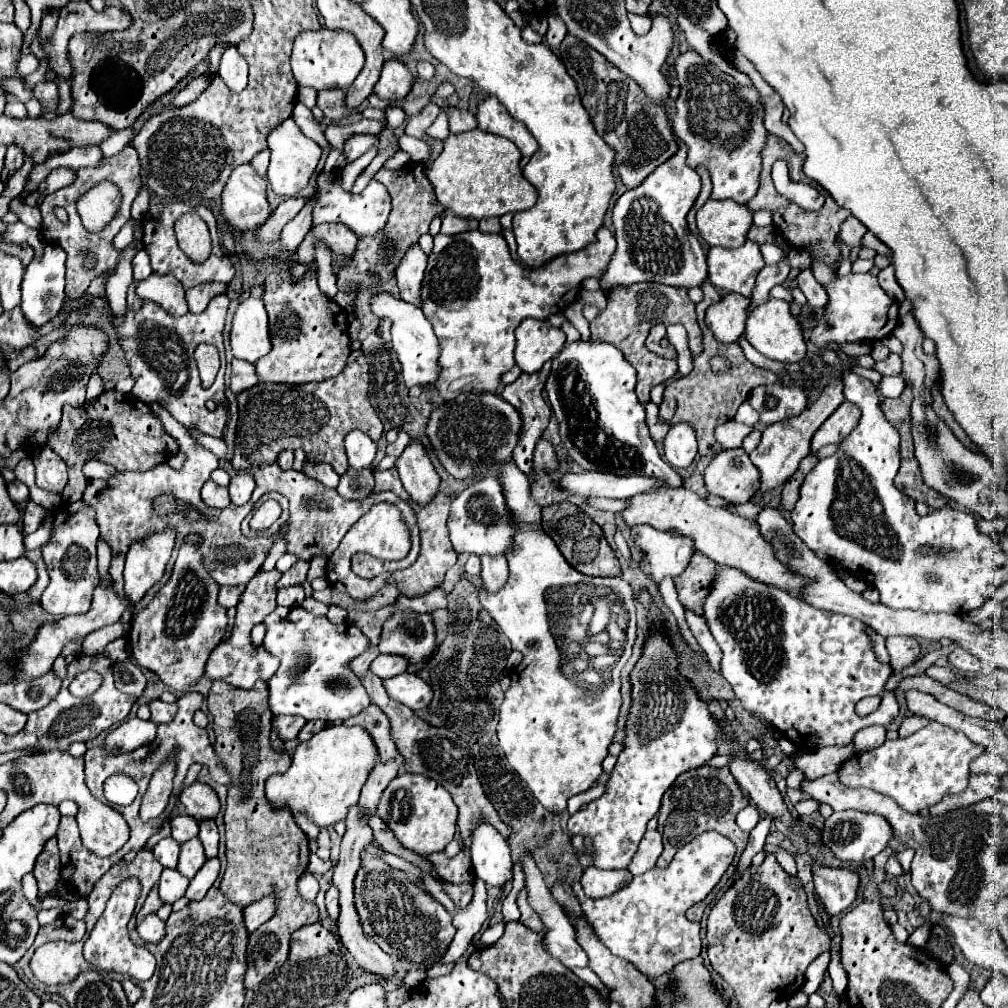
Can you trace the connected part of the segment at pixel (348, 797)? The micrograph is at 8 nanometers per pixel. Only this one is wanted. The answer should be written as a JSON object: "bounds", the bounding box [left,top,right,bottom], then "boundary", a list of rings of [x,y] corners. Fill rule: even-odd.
{"bounds":[266,725,378,827],"boundary":[[[332,725],[296,747],[290,769],[266,781],[266,797],[276,807],[286,805],[292,813],[308,815],[318,827],[330,827],[344,819],[348,809],[358,803],[360,789],[376,763],[378,749],[366,729]]]}

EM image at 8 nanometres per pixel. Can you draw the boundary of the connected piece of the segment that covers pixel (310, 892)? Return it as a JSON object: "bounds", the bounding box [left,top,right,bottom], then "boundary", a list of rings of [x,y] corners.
{"bounds":[298,873,318,901],"boundary":[[[304,873],[298,881],[298,889],[300,889],[300,895],[306,899],[306,901],[314,901],[316,899],[316,893],[318,893],[318,881],[314,879],[312,873]]]}

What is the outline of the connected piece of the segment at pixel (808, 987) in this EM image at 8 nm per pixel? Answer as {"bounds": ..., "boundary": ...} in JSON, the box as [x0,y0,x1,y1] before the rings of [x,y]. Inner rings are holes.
{"bounds":[804,953,828,993],"boundary":[[[828,953],[820,955],[808,969],[806,969],[806,977],[804,977],[804,993],[814,993],[818,991],[820,983],[824,981],[826,977],[826,971],[828,971]]]}

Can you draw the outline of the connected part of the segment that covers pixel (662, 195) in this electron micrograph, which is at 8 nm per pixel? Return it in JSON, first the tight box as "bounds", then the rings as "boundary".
{"bounds":[600,141,706,289],"boundary":[[[678,141],[680,149],[676,157],[660,165],[642,185],[638,185],[632,191],[626,191],[612,213],[614,221],[614,231],[616,231],[616,253],[604,273],[600,277],[602,289],[610,289],[612,285],[632,285],[632,283],[642,283],[642,281],[656,281],[672,287],[700,287],[704,283],[706,275],[706,259],[696,253],[698,239],[688,231],[686,227],[686,213],[692,209],[698,193],[700,193],[700,177],[694,169],[686,167],[686,145]]]}

